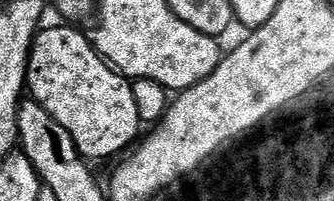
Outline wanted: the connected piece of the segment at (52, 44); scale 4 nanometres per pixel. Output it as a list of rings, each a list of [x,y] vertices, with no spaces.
[[[74,25],[62,26],[66,27],[43,26],[34,36],[26,70],[29,98],[44,105],[68,129],[83,159],[95,161],[121,156],[144,127],[131,80],[103,59],[89,34],[77,31]]]

